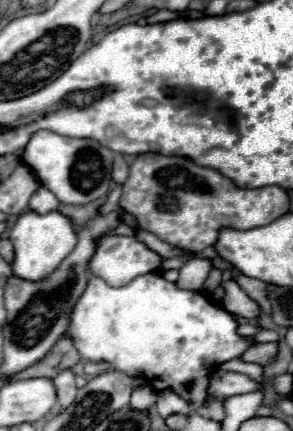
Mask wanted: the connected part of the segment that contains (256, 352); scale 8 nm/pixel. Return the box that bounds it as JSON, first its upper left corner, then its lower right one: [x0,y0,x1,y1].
[242,343,276,365]

